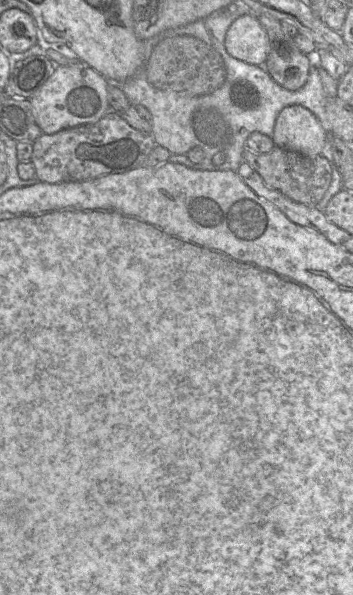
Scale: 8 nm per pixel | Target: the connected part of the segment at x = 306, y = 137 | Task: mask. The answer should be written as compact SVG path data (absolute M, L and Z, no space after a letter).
M291 105L277 116L271 138L277 147L315 156L321 154L328 137L328 132L310 110Z

